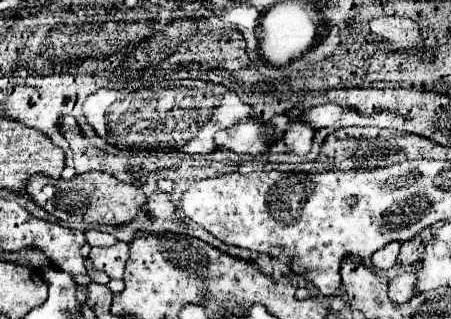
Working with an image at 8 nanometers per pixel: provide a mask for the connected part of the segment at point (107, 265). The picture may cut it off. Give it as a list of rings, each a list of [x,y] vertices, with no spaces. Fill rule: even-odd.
[[[117,241],[113,247],[91,247],[91,261],[97,271],[105,271],[111,279],[123,279],[123,269],[129,259],[129,245]]]

